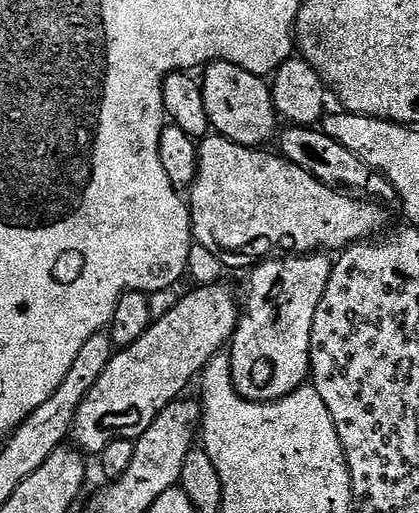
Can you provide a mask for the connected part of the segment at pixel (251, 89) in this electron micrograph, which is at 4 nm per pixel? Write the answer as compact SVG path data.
M212 61L203 68L202 74L204 111L215 134L243 147L255 148L267 144L264 142L277 134L276 103L271 89L260 80L263 78L257 72L242 69L238 63Z

